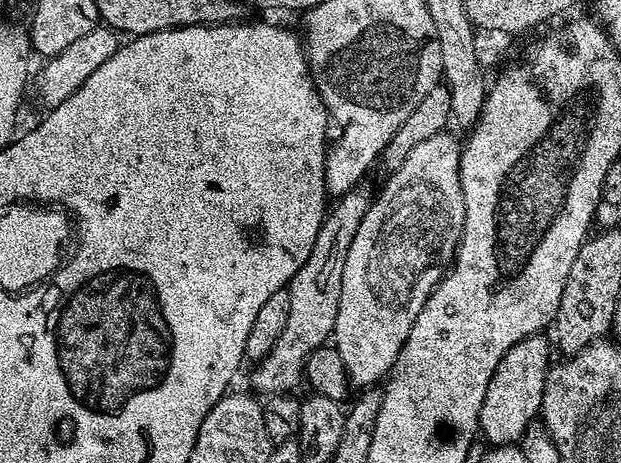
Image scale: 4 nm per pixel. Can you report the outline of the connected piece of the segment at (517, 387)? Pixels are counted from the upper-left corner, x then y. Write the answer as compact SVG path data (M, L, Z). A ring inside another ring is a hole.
M537 335L514 343L514 347L506 351L502 363L498 363L490 379L490 387L486 387L486 399L482 399L480 412L479 432L482 437L484 433L489 446L516 445L526 427L530 427L540 417L540 404L548 379L548 370L554 364L554 345L546 338L547 336Z

